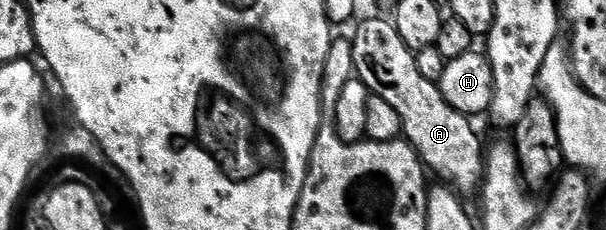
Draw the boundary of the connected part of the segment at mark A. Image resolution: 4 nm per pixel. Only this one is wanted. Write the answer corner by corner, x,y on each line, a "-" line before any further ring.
388,18
385,19
365,19
361,24
356,24
357,32
351,35
353,41
353,56
355,65
353,66
356,78
364,81
367,89
372,94
383,97
383,101
390,103
399,113
402,136
417,150
417,156
425,164
430,172
438,175
442,184
448,185
462,197
468,195
476,196
481,190
481,180
485,178
485,153
486,148
481,147
481,139
477,136
477,131
473,128
474,120
468,115
459,113
443,97
438,84
427,81
427,77
422,77
419,73
417,56
407,45
403,45
403,37
395,29
395,25

